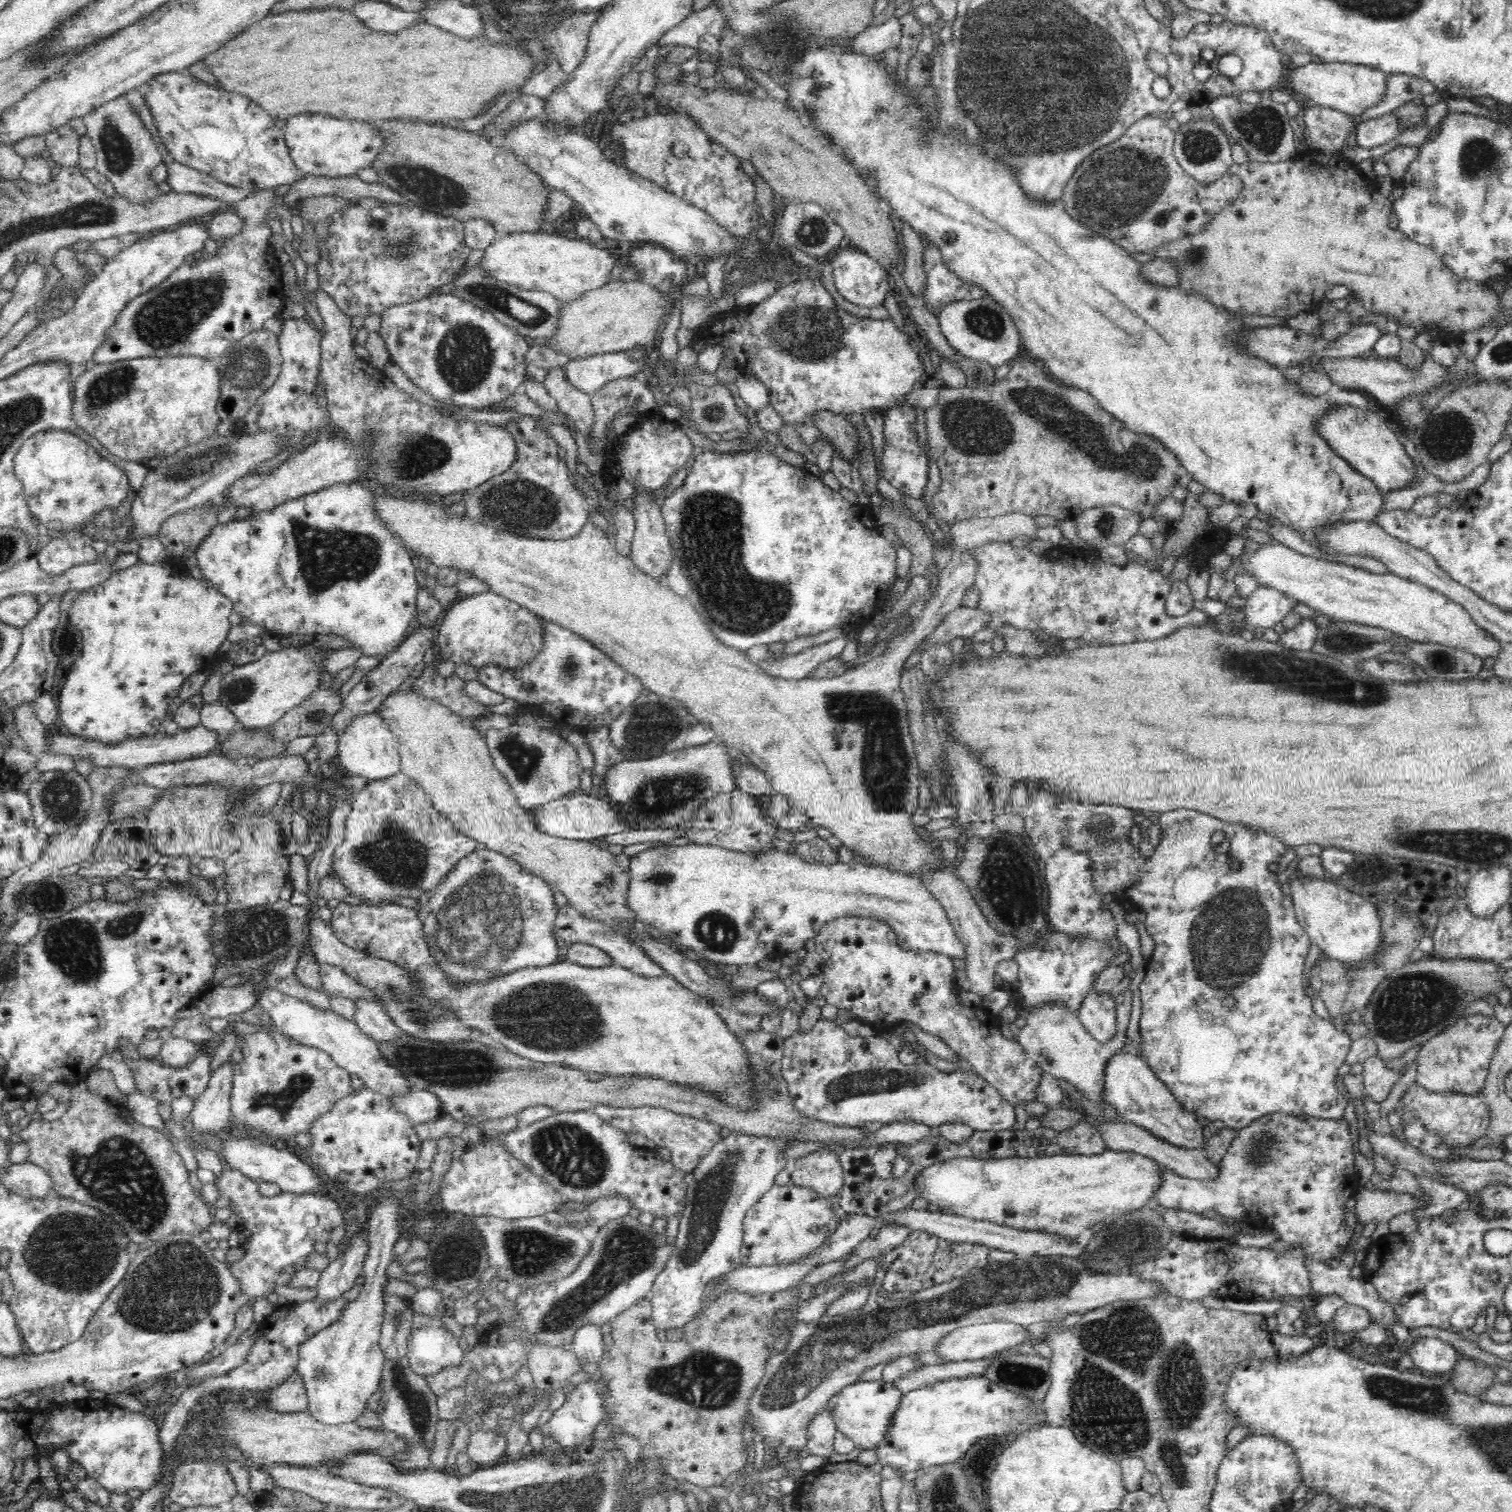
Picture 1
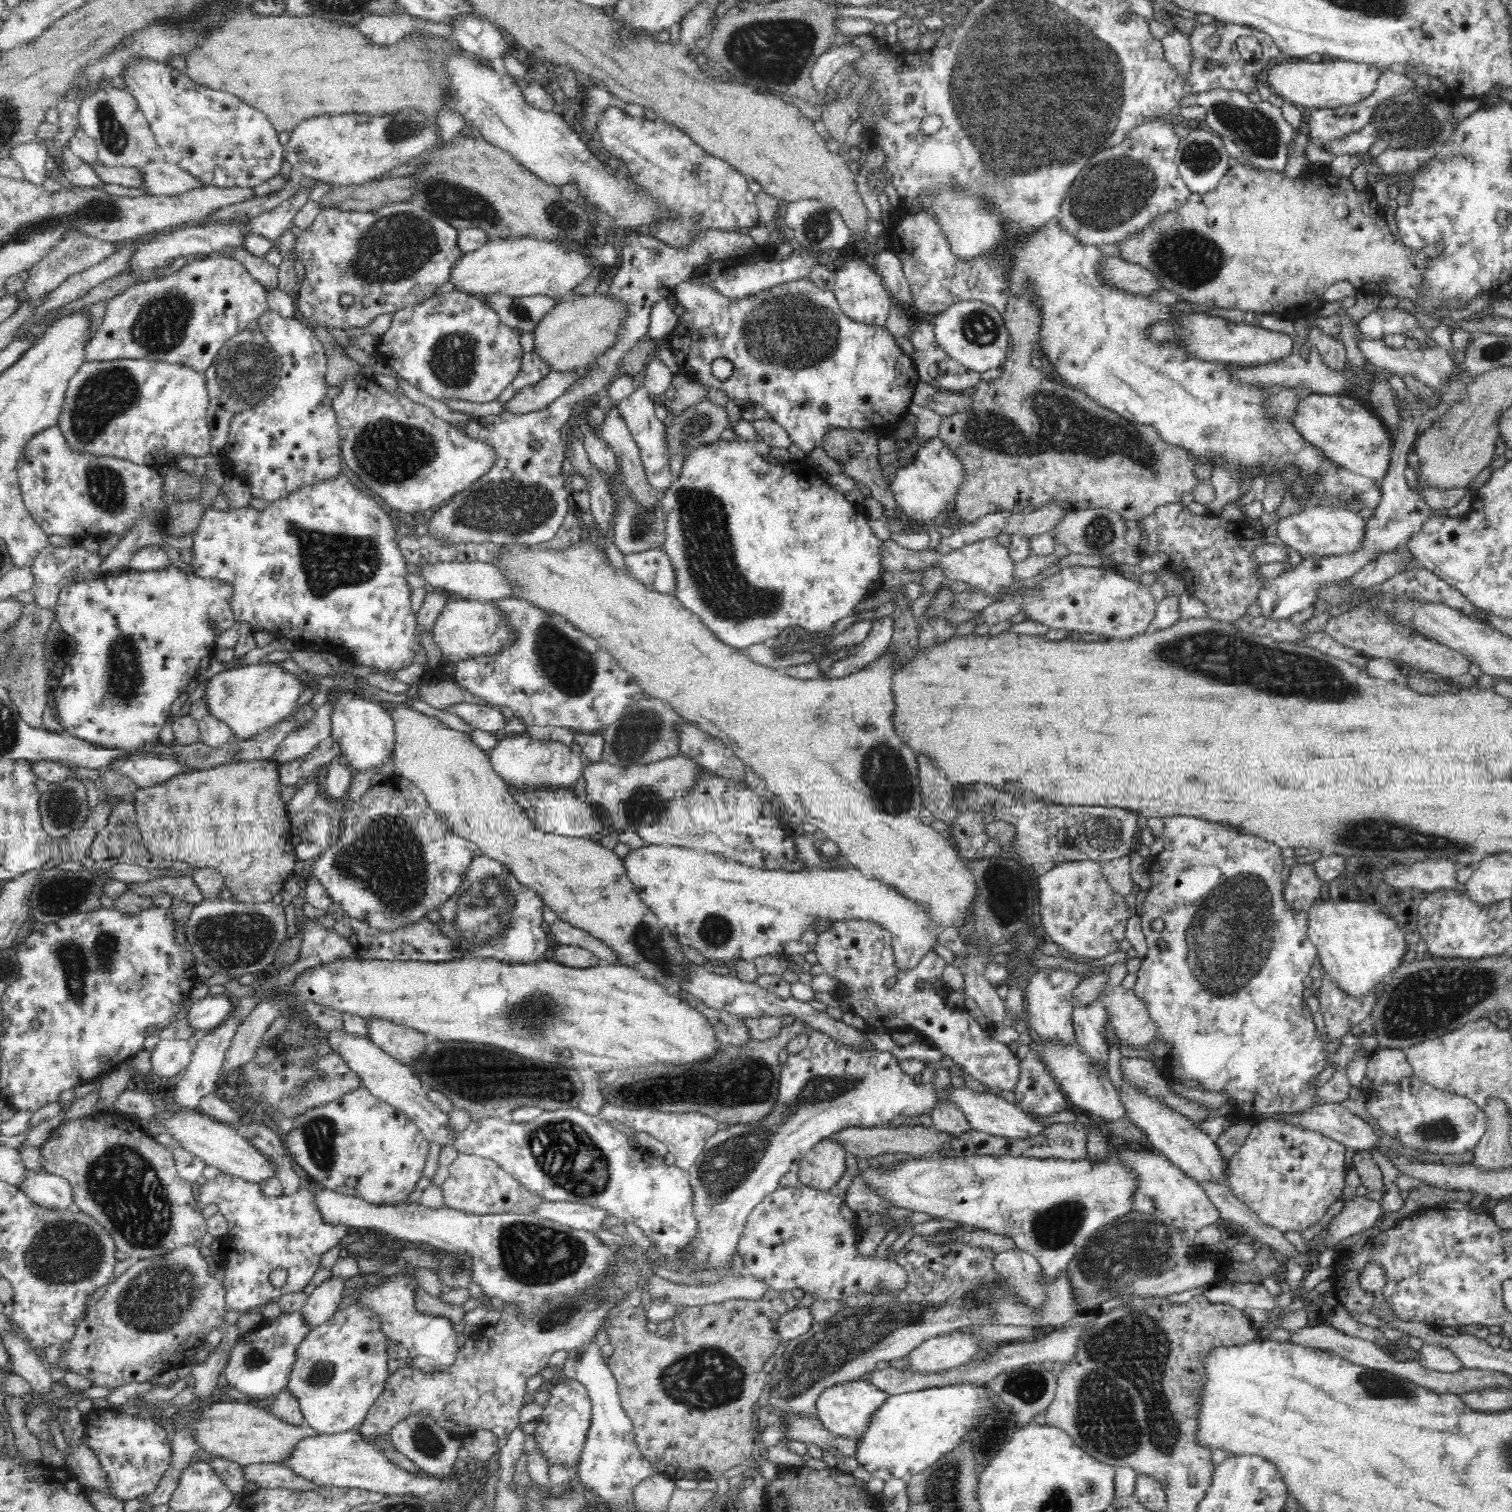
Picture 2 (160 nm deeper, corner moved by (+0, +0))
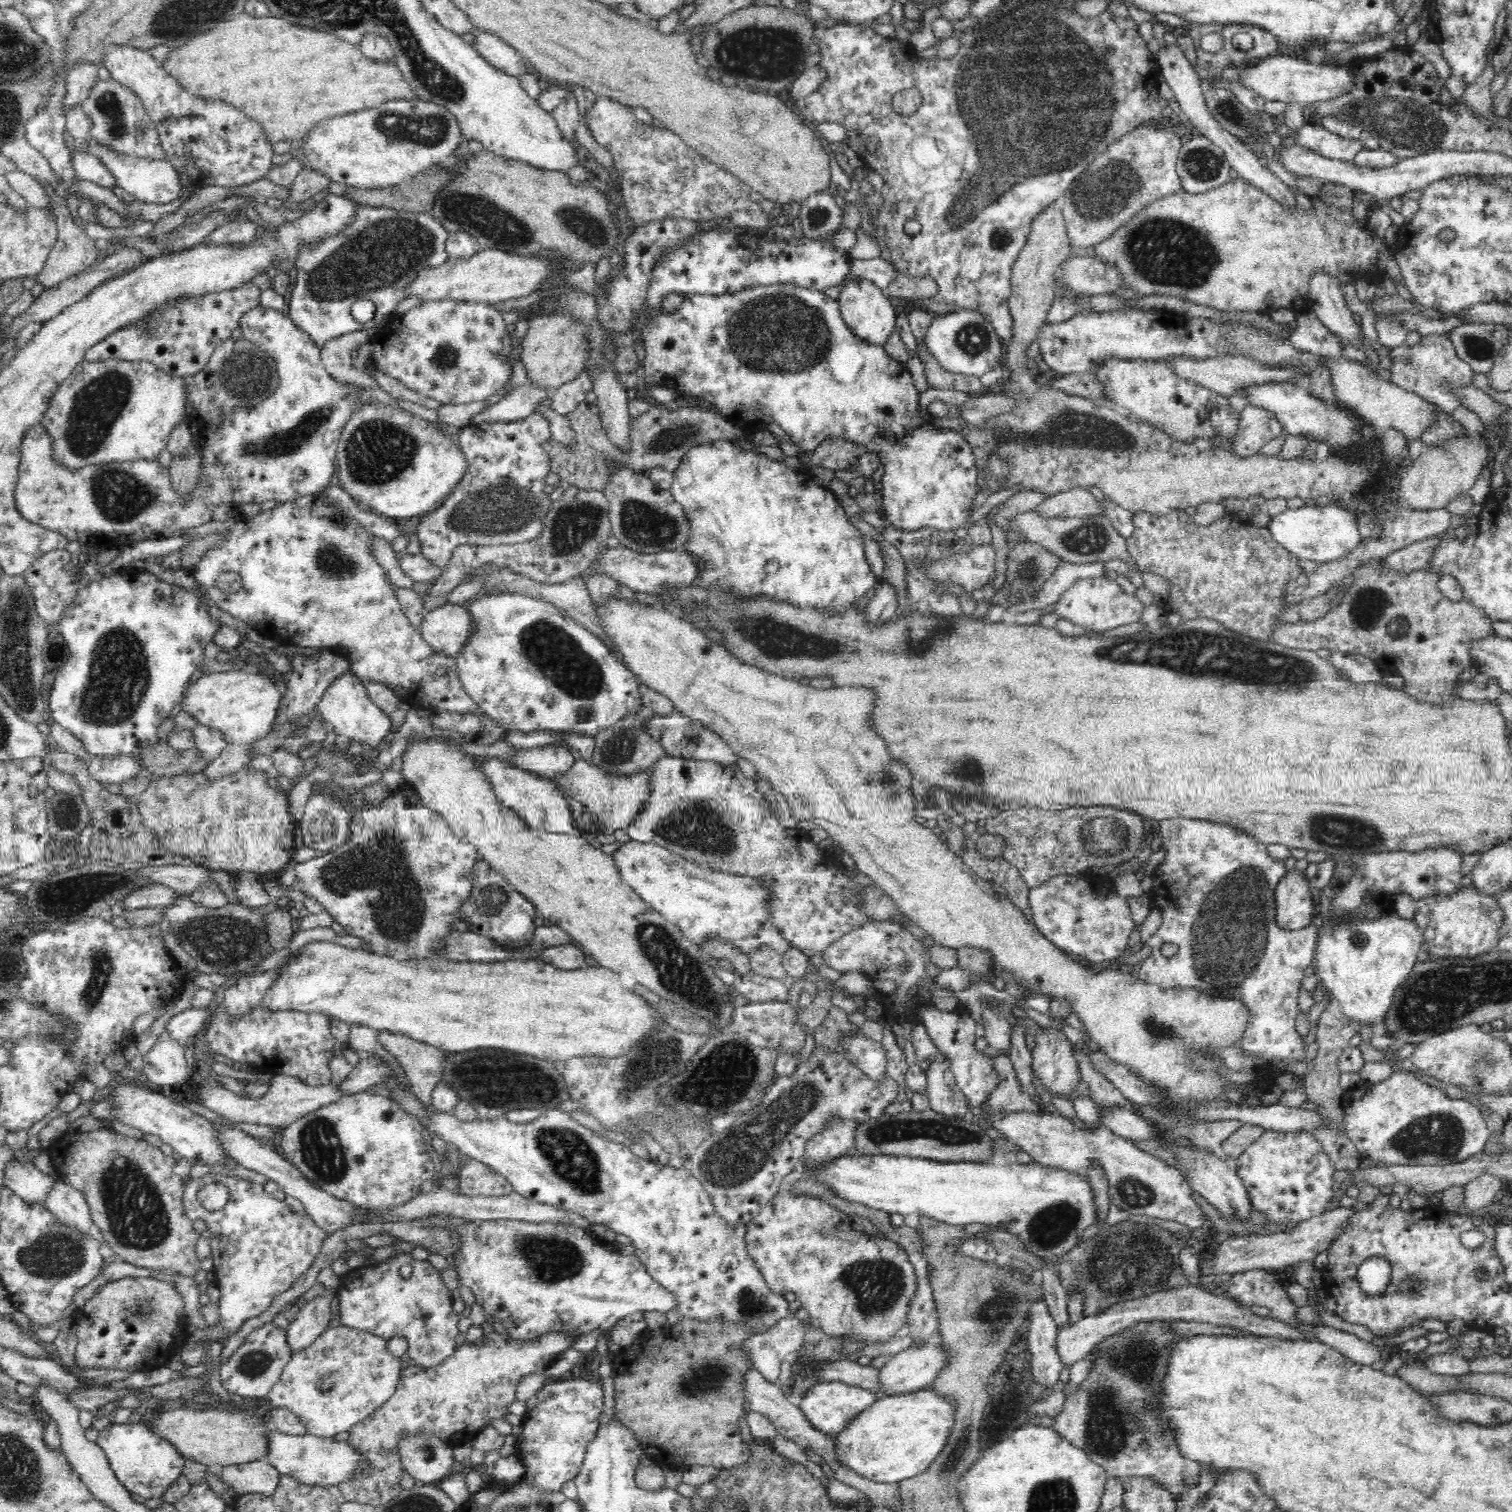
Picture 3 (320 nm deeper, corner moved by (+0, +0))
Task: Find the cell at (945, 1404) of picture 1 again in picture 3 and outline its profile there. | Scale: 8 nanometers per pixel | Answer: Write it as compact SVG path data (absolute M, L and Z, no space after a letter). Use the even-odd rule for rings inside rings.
M932 1388L886 1394L858 1414L847 1429L836 1433L838 1457L862 1476L876 1482L898 1483L924 1472L944 1450L956 1424L958 1399Z

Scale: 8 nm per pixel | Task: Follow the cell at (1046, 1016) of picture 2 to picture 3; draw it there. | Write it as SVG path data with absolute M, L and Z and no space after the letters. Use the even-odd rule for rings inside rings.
M1041 1026L1034 1038L1033 1073L1048 1092L1070 1099L1080 1078L1072 1042L1052 1026Z

